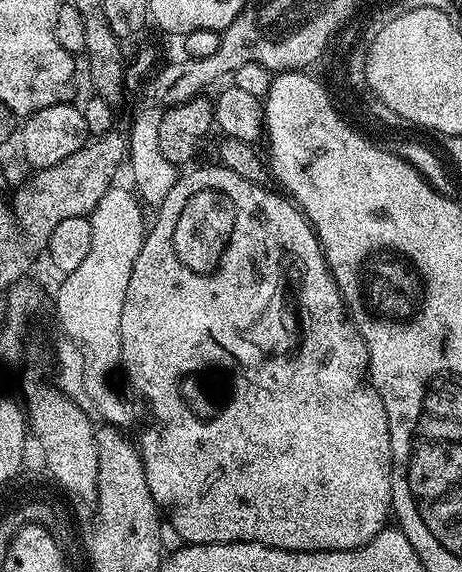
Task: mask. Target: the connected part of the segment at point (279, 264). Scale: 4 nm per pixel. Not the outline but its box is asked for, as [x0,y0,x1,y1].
[120,165,392,551]

